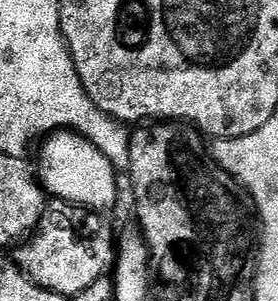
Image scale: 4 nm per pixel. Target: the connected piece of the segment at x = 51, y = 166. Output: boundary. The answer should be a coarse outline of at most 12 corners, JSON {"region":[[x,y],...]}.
{"region":[[56,132],[39,181],[72,206],[106,211],[117,171],[80,134]]}

